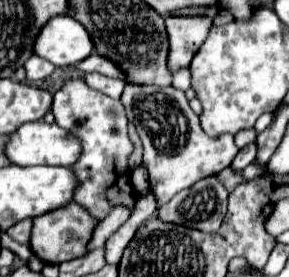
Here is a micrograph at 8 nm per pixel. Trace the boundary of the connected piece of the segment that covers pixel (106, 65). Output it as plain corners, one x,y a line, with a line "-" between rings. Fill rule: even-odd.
92,54
86,60
82,60
82,64
76,64
76,68
80,68
82,72
98,72
110,78
120,78
126,80
126,72
122,72
122,68
118,64
114,64
112,60
108,60
106,56
100,54

